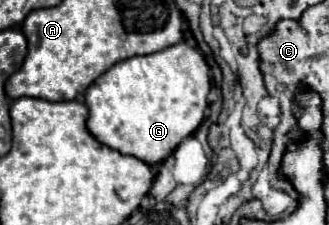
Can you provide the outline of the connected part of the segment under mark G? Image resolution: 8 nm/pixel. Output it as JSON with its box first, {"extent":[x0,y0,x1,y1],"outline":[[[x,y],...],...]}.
{"extent":[84,43,210,165],"outline":[[[176,43],[158,53],[136,55],[124,59],[100,75],[84,93],[84,105],[88,107],[86,127],[106,147],[132,155],[148,165],[156,165],[174,153],[174,147],[190,137],[204,119],[210,93],[210,69],[204,57],[188,43]]]}

